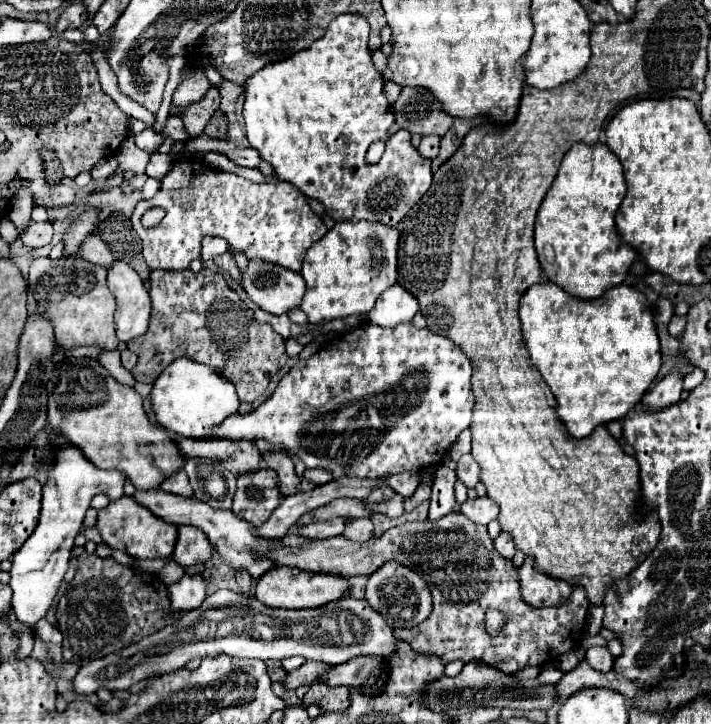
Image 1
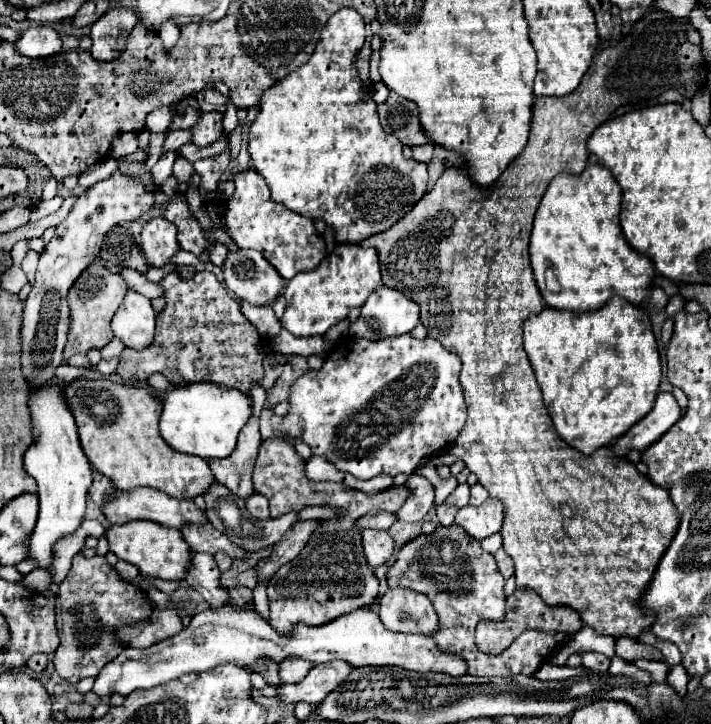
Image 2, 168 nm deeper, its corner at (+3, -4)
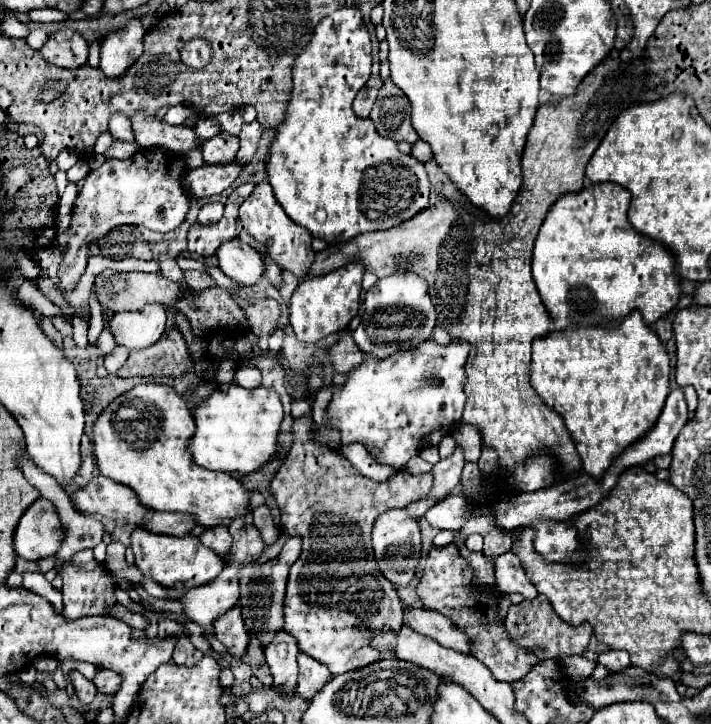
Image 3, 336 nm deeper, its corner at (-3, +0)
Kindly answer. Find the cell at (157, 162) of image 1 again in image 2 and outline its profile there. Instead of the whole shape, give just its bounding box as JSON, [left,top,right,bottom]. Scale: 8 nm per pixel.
[152,149,178,185]

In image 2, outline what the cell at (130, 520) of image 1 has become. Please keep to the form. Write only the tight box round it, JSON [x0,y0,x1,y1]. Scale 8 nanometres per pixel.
[106,521,192,581]

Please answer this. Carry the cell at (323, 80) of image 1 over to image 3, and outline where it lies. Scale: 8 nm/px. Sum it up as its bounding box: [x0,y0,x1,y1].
[266,7,430,243]

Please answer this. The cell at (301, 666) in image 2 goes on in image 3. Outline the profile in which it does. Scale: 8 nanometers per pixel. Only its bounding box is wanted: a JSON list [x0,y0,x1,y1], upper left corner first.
[296,653,332,699]

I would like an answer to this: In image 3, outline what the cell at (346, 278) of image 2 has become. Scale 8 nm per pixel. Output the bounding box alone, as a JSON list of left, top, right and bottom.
[288,263,366,343]

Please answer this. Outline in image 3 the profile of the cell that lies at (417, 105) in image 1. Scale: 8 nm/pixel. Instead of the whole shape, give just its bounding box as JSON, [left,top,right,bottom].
[370,79,420,143]

